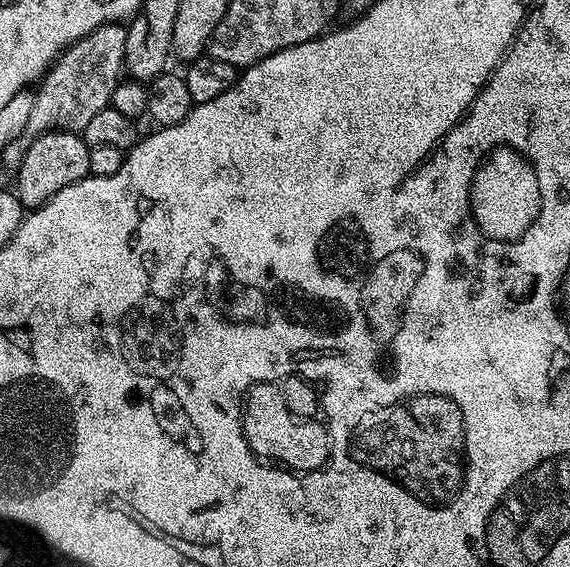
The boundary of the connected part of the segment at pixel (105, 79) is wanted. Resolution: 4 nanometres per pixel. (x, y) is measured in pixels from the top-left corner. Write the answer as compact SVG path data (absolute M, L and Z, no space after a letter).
M117 23L100 26L70 45L41 77L25 135L33 138L55 130L81 133L100 110L109 108L112 94L124 76L125 41L126 28Z

